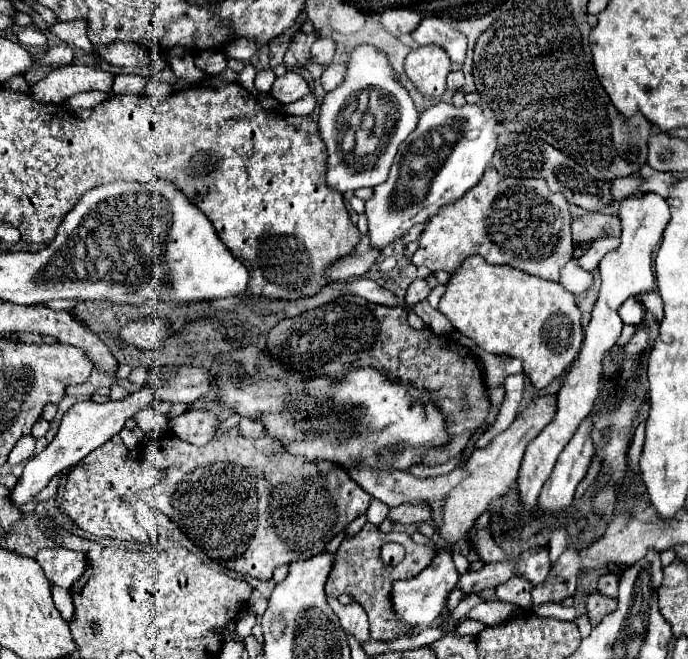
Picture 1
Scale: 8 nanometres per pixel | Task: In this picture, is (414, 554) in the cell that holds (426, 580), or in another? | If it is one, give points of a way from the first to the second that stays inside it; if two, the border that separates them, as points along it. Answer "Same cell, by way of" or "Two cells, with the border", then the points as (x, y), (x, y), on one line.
Two cells, with the border (390, 596), (390, 588), (393, 581), (399, 579), (407, 580), (419, 575), (421, 571), (431, 566), (436, 552)

